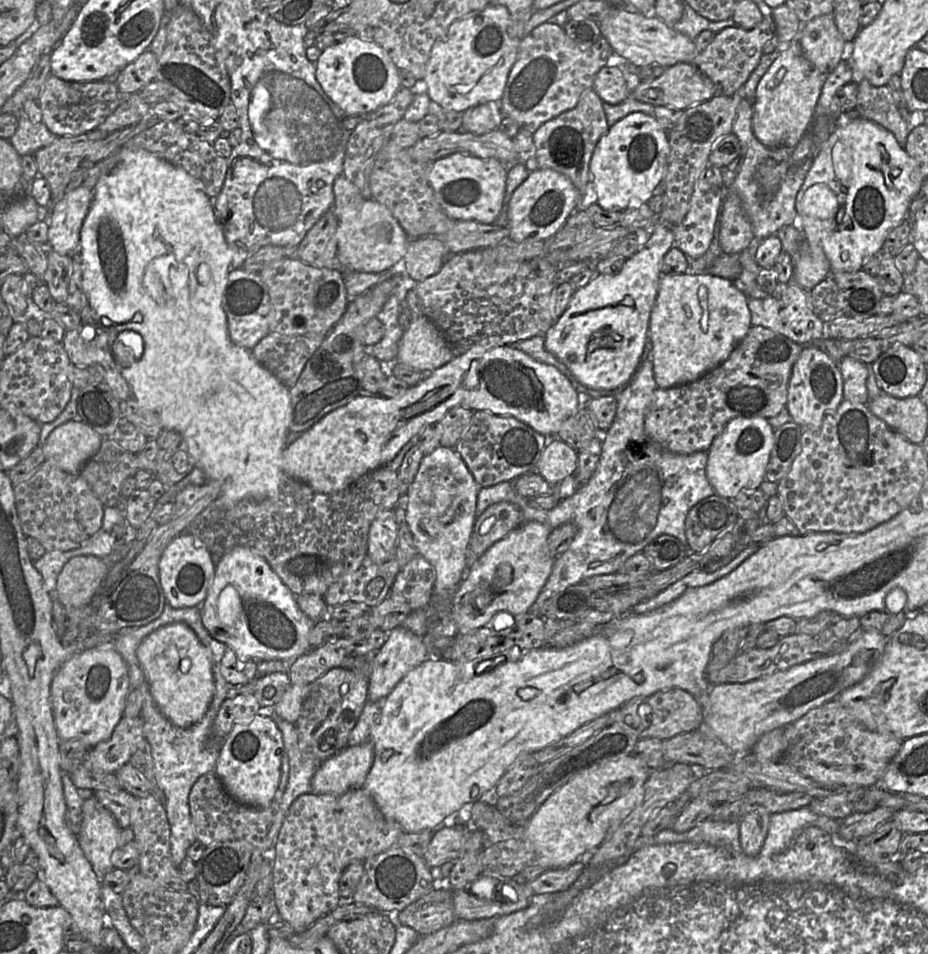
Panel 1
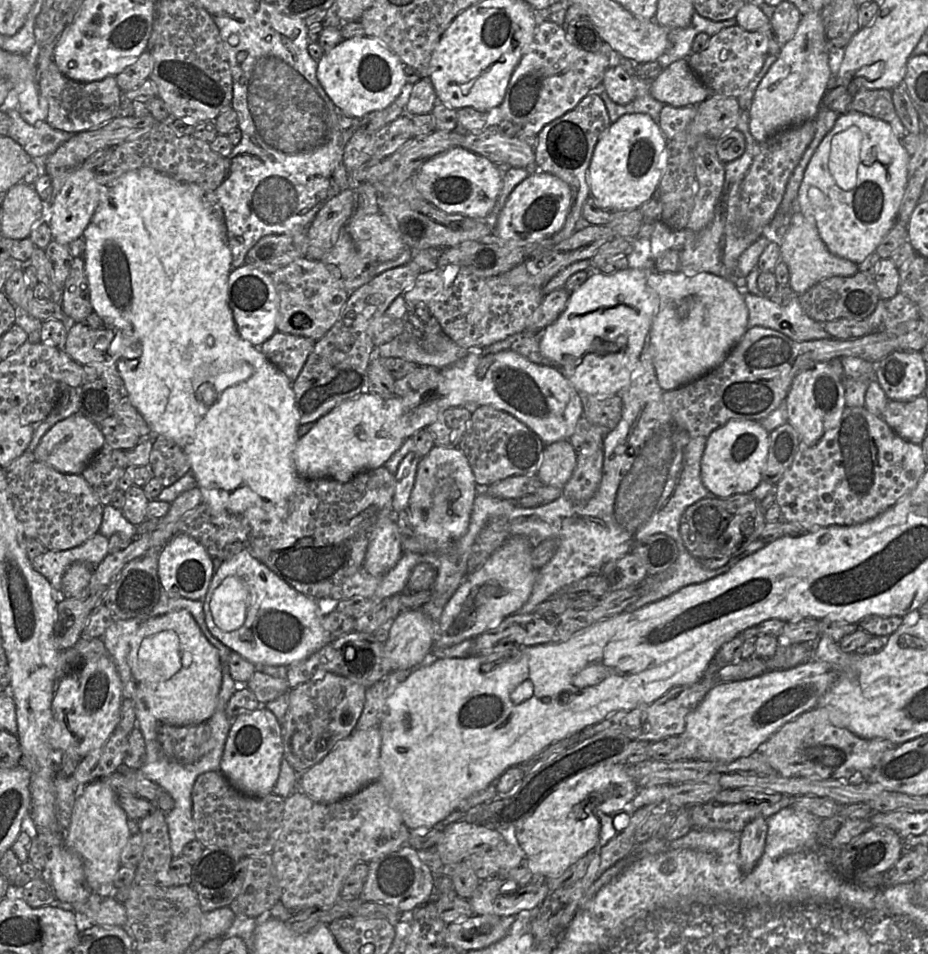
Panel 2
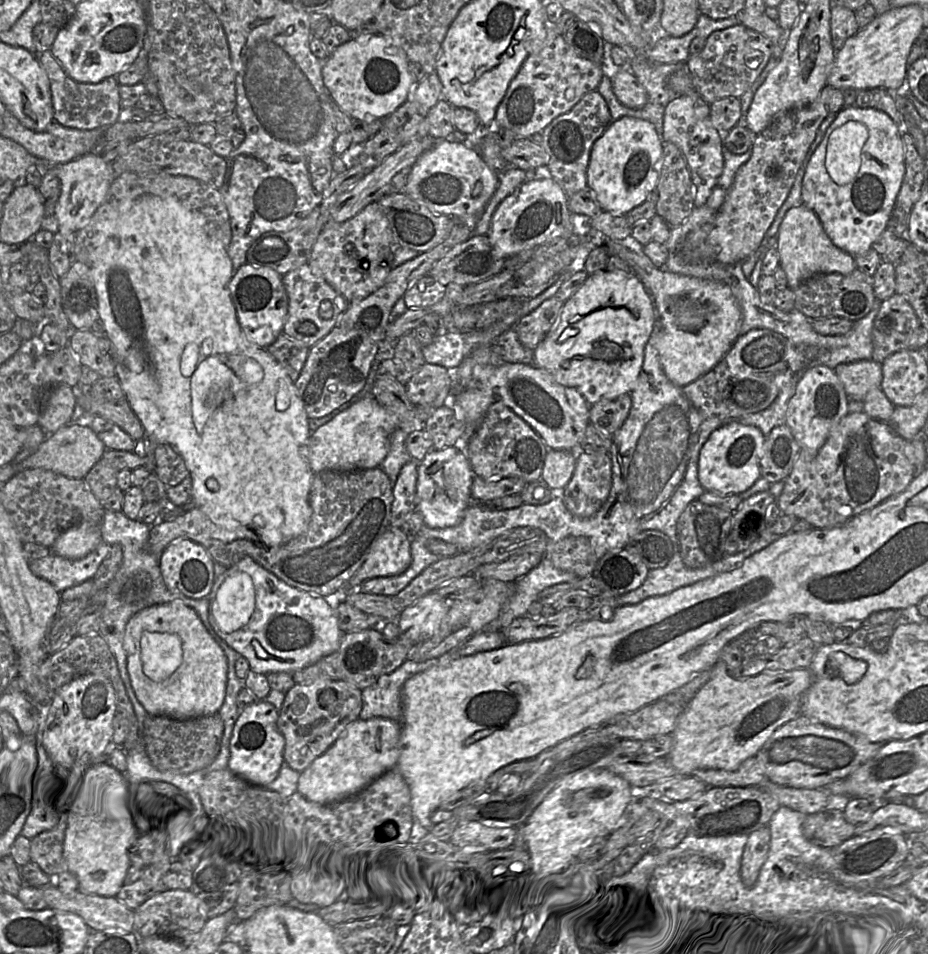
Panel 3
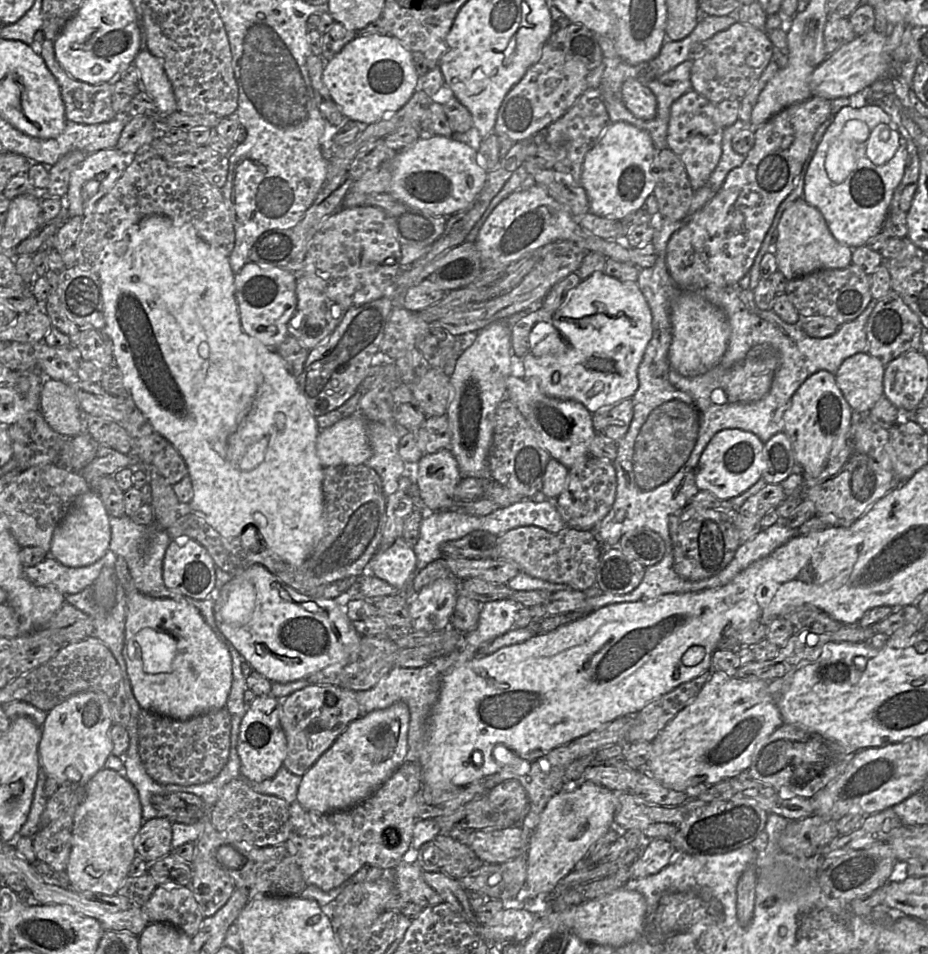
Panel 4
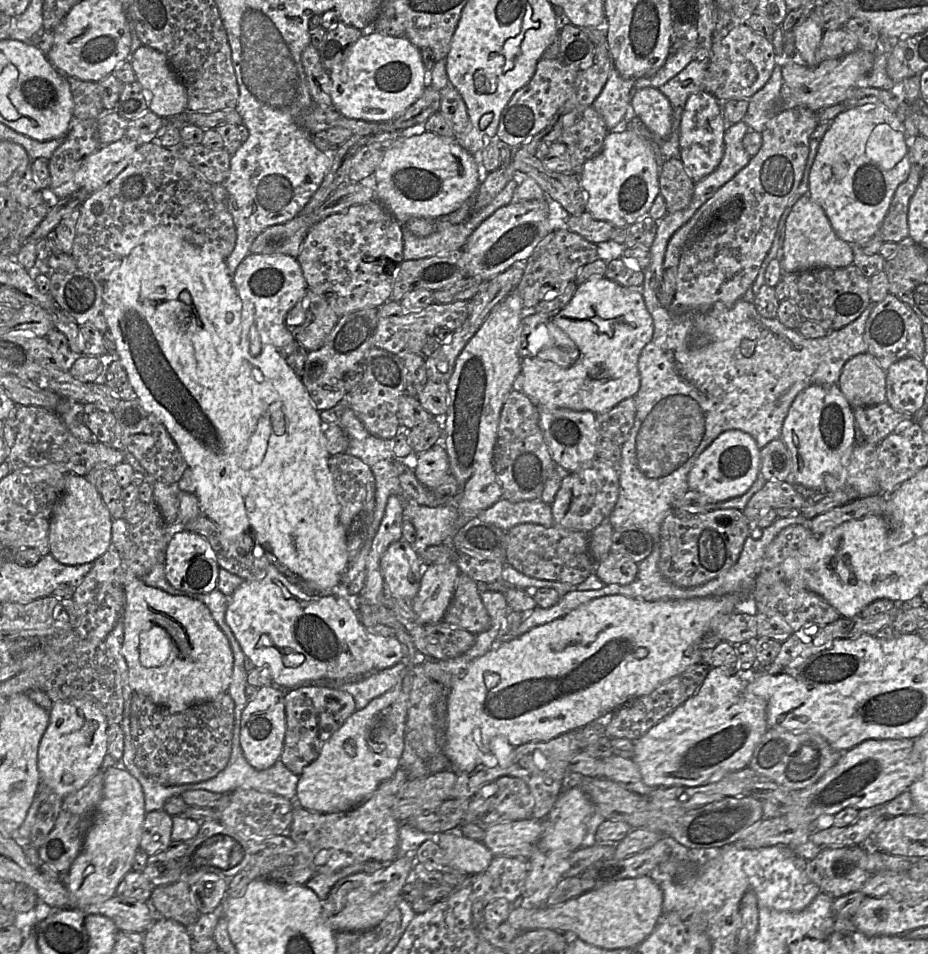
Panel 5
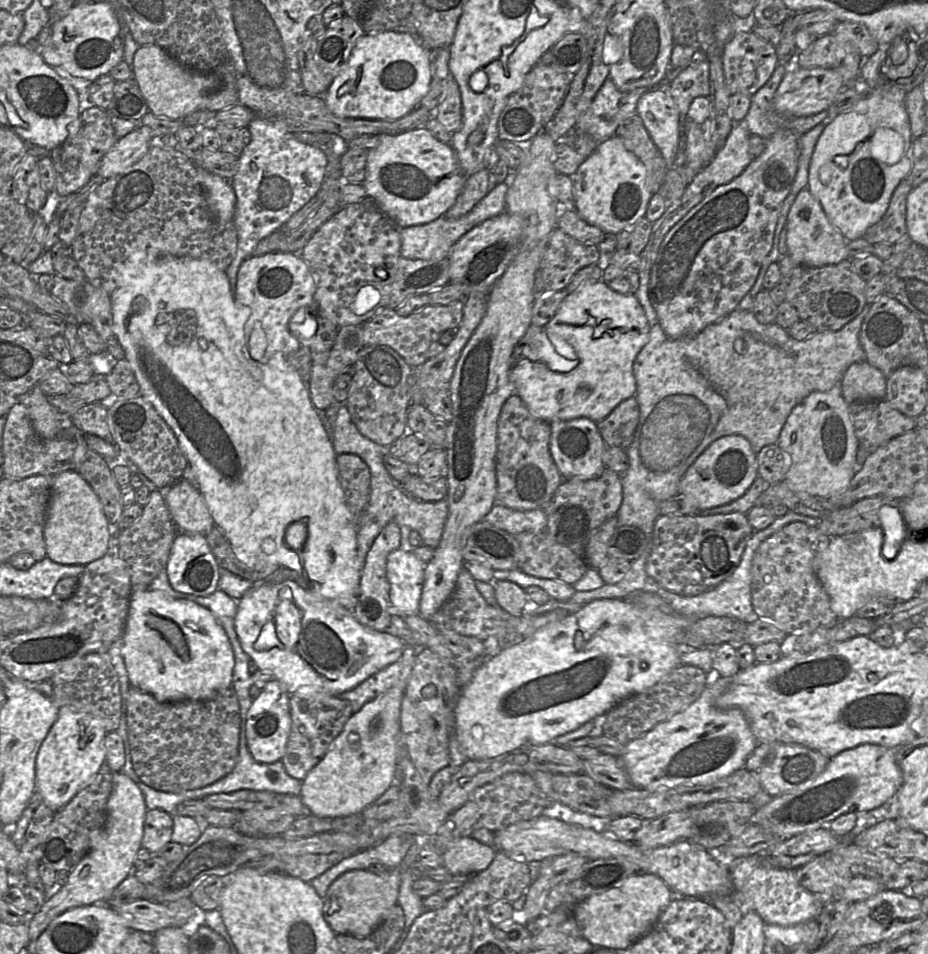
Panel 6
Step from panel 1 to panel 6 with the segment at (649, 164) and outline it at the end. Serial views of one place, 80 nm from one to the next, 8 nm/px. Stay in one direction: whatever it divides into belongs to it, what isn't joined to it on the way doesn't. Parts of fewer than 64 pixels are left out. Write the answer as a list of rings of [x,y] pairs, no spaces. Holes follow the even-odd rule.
[[[614,135],[598,144],[573,176],[574,209],[606,234],[618,234],[645,217],[653,195],[645,165]]]

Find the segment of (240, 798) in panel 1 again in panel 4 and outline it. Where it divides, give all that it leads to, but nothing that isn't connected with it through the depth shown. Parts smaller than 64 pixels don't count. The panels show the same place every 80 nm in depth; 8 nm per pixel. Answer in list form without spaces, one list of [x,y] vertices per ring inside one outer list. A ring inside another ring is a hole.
[[[273,695],[258,696],[247,709],[240,723],[237,753],[244,778],[262,782],[275,776],[287,754],[287,741],[280,723],[282,700]]]

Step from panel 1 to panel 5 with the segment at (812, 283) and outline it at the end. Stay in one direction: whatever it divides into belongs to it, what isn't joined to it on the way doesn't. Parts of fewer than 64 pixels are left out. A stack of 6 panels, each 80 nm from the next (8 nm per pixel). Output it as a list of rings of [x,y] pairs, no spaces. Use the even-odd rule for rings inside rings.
[[[808,194],[793,205],[785,222],[782,272],[791,273],[814,268],[843,268],[853,263],[853,249],[834,232],[823,209]]]

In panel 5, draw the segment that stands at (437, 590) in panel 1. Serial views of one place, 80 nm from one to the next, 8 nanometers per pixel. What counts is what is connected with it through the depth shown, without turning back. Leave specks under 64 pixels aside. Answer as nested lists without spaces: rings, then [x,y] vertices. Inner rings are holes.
[[[437,443],[430,450],[418,455],[415,475],[428,490],[433,491],[446,482],[449,474],[449,458],[442,443]]]

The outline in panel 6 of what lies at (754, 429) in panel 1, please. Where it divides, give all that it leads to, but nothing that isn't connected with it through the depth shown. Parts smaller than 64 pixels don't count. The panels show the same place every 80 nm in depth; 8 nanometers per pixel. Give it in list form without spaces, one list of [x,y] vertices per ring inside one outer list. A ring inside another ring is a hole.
[[[728,435],[715,440],[687,469],[679,483],[679,494],[697,511],[704,511],[738,499],[757,476],[757,453],[750,443],[742,436]]]

